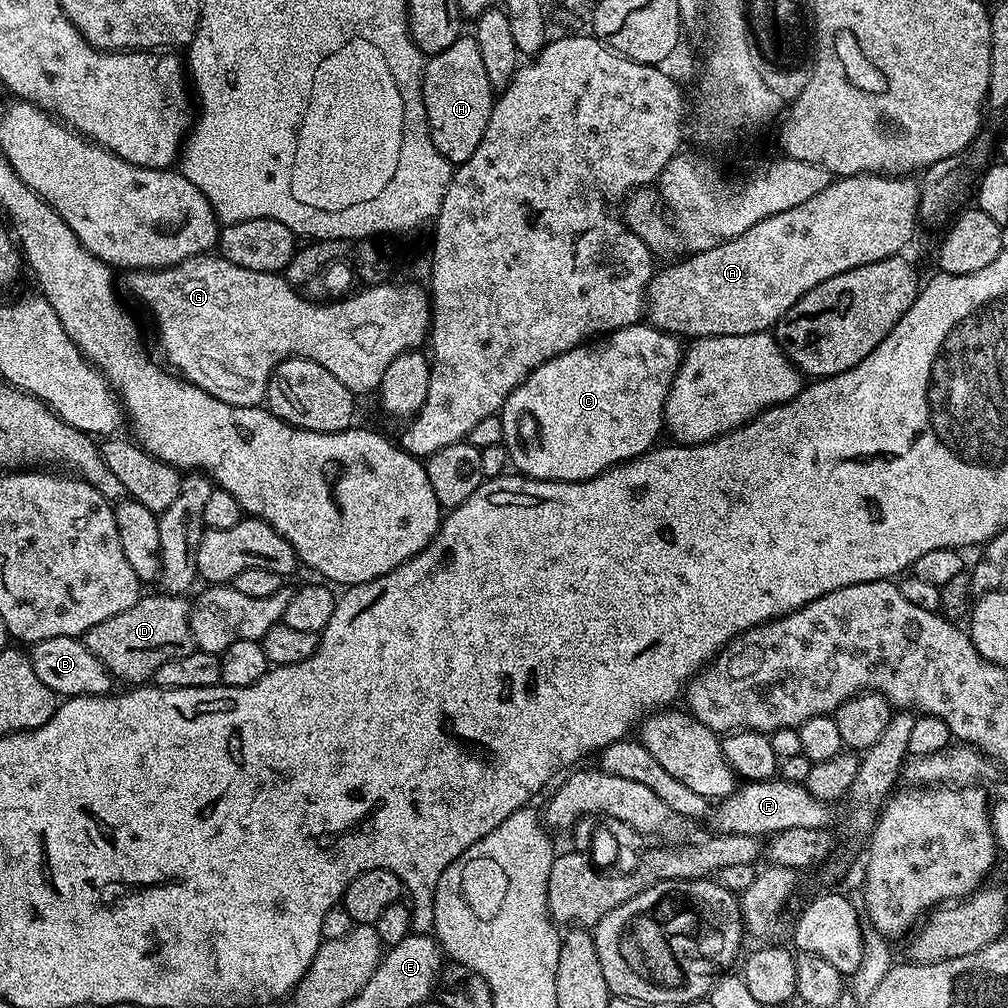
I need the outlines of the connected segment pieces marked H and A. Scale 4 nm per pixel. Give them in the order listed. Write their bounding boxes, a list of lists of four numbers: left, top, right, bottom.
[[423,34,494,166],[647,172,921,338]]

